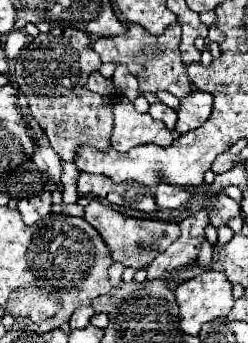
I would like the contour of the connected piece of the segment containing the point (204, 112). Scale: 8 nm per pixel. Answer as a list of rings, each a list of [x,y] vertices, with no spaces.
[[[194,91],[188,97],[180,99],[178,121],[176,121],[174,129],[178,133],[194,131],[208,119],[210,111],[212,111],[212,95],[202,93],[202,91]]]

